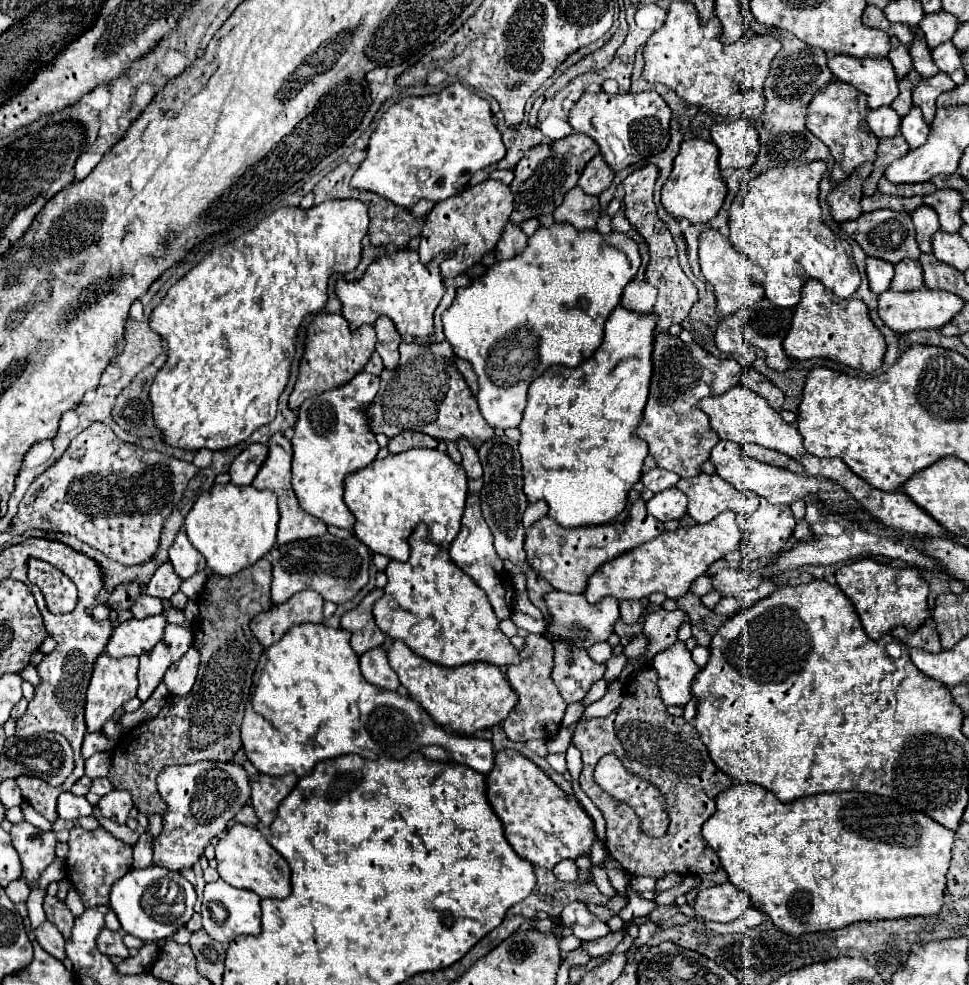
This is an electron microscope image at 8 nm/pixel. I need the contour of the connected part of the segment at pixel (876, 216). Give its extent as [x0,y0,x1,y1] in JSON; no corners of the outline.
[841,210,919,264]

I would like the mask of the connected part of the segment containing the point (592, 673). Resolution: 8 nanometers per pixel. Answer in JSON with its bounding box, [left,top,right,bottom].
[553,644,605,704]

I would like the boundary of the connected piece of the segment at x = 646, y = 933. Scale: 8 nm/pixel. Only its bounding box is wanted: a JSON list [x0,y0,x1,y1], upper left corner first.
[631,922,657,952]

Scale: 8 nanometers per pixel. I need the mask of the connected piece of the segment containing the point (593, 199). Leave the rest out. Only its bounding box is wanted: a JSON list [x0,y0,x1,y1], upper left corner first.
[555,186,601,230]

